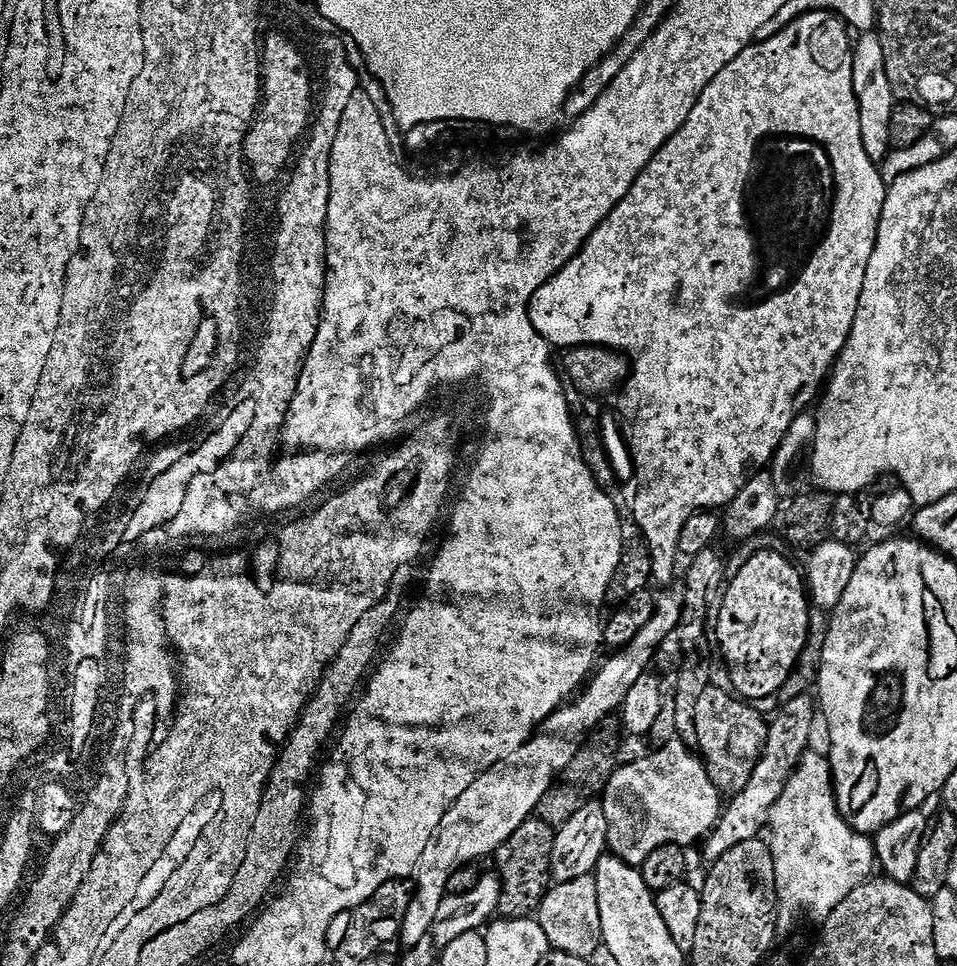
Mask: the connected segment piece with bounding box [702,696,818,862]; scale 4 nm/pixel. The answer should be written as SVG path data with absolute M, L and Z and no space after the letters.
M796 696L788 700L780 708L776 717L771 717L768 726L768 737L760 755L760 761L754 766L754 774L750 774L750 782L741 792L735 793L732 800L727 801L726 807L721 811L715 829L708 833L703 841L704 856L708 862L714 862L726 854L738 842L757 839L760 831L768 828L768 819L774 810L774 802L782 798L782 790L786 790L786 782L800 765L801 758L808 751L810 742L810 726L814 722L814 714L818 711L817 705L808 696Z

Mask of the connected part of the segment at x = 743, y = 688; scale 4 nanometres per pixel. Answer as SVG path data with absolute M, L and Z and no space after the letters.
M756 552L740 569L736 572L736 577L727 581L726 587L722 592L722 601L720 612L720 620L714 625L714 640L718 645L718 652L724 655L724 660L728 663L728 672L732 675L731 687L743 699L749 702L757 702L756 700L764 700L767 696L772 696L788 679L792 676L792 671L796 668L796 663L800 660L800 655L804 652L804 647L808 644L808 608L810 609L810 597L806 591L805 581L802 579L802 572L795 568L786 557L780 552Z

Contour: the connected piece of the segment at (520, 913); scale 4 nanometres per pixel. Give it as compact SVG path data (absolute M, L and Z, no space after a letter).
M530 818L502 842L500 851L495 853L495 871L500 878L499 915L504 918L524 918L535 913L550 887L552 855L556 828L545 820Z

